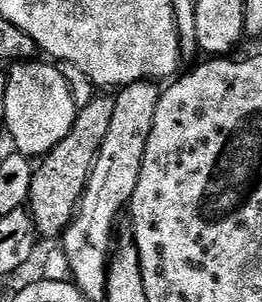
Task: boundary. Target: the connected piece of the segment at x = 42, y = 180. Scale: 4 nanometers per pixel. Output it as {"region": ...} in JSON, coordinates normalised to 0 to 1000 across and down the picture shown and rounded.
{"region":[[[435,318],[359,321],[340,344],[305,358],[279,407],[279,434],[263,434],[263,447],[248,447],[248,460],[233,460],[233,474],[218,474],[218,487],[202,487],[202,500],[187,500],[134,546],[111,692],[149,755],[153,788],[237,788],[248,762],[271,748],[271,728],[302,695],[317,636],[340,606],[363,530],[385,500],[385,474],[401,474],[401,447],[416,447],[416,417],[431,411],[435,354]]]}

